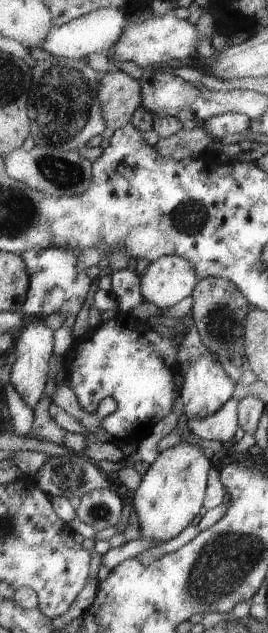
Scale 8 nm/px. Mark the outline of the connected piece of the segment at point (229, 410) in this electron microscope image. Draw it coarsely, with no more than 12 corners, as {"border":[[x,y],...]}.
{"border":[[239,401],[188,425],[203,440],[224,446],[239,430]]}

